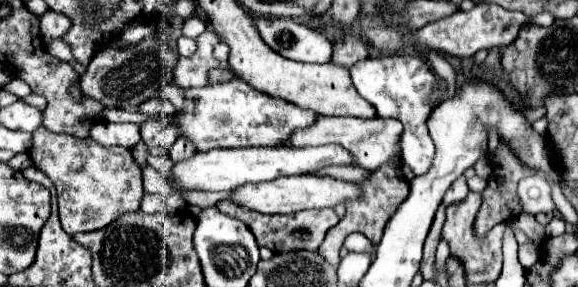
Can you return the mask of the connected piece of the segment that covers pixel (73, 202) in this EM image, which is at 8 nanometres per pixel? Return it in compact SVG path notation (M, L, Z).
M38 127L32 133L28 155L32 165L52 179L58 191L60 223L70 235L102 229L118 215L140 209L144 195L142 169L126 147L102 147L90 137L78 139L74 135L52 133L46 127Z

